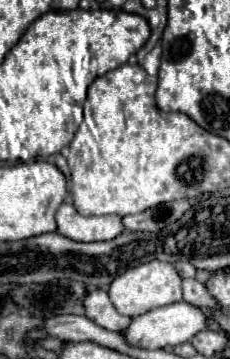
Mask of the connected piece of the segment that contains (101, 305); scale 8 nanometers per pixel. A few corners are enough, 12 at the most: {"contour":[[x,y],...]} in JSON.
{"contour":[[104,289],[84,297],[84,315],[108,331],[124,331],[120,315]]}

